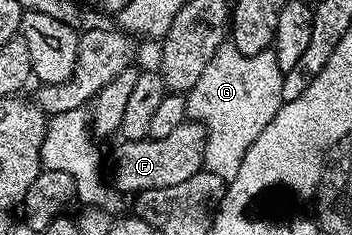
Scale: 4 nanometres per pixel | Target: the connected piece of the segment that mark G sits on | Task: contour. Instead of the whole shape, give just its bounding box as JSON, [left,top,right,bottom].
[186,45,284,181]

